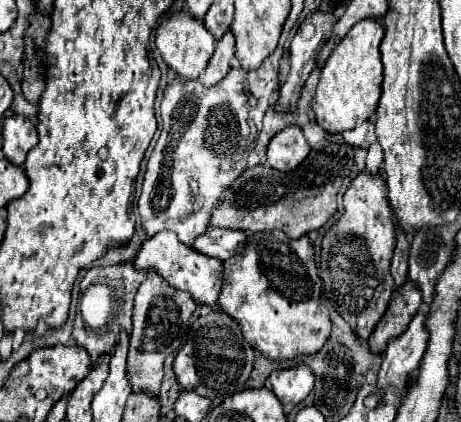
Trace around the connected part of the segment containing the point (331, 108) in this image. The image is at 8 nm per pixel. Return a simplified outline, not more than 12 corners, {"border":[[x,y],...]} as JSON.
{"border":[[364,19],[326,59],[312,109],[328,133],[368,121],[382,23]]}

